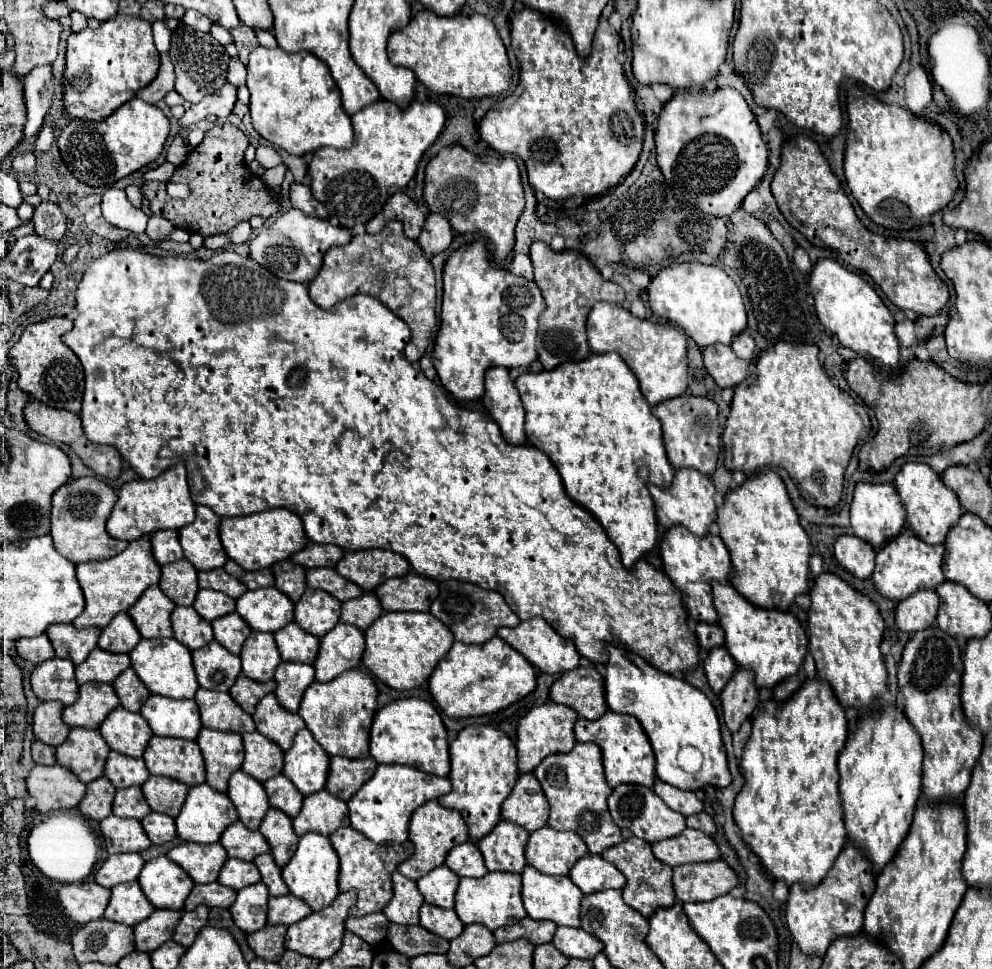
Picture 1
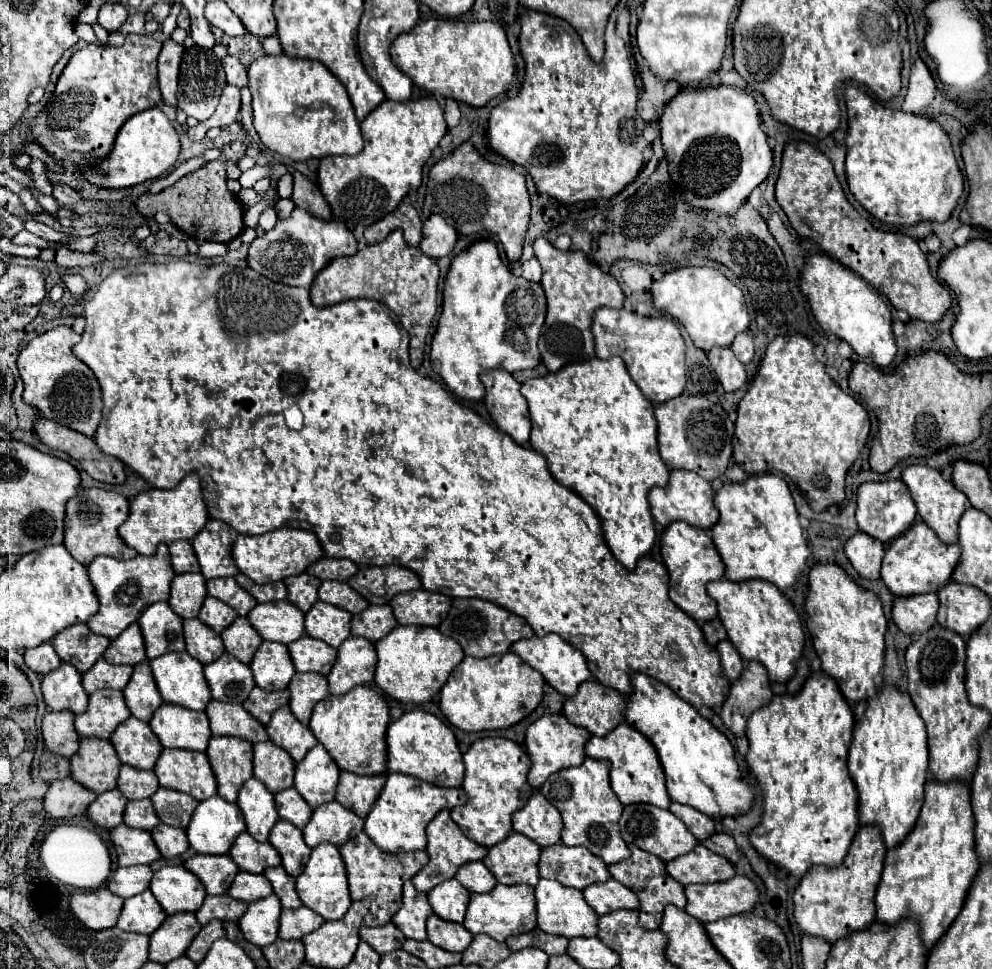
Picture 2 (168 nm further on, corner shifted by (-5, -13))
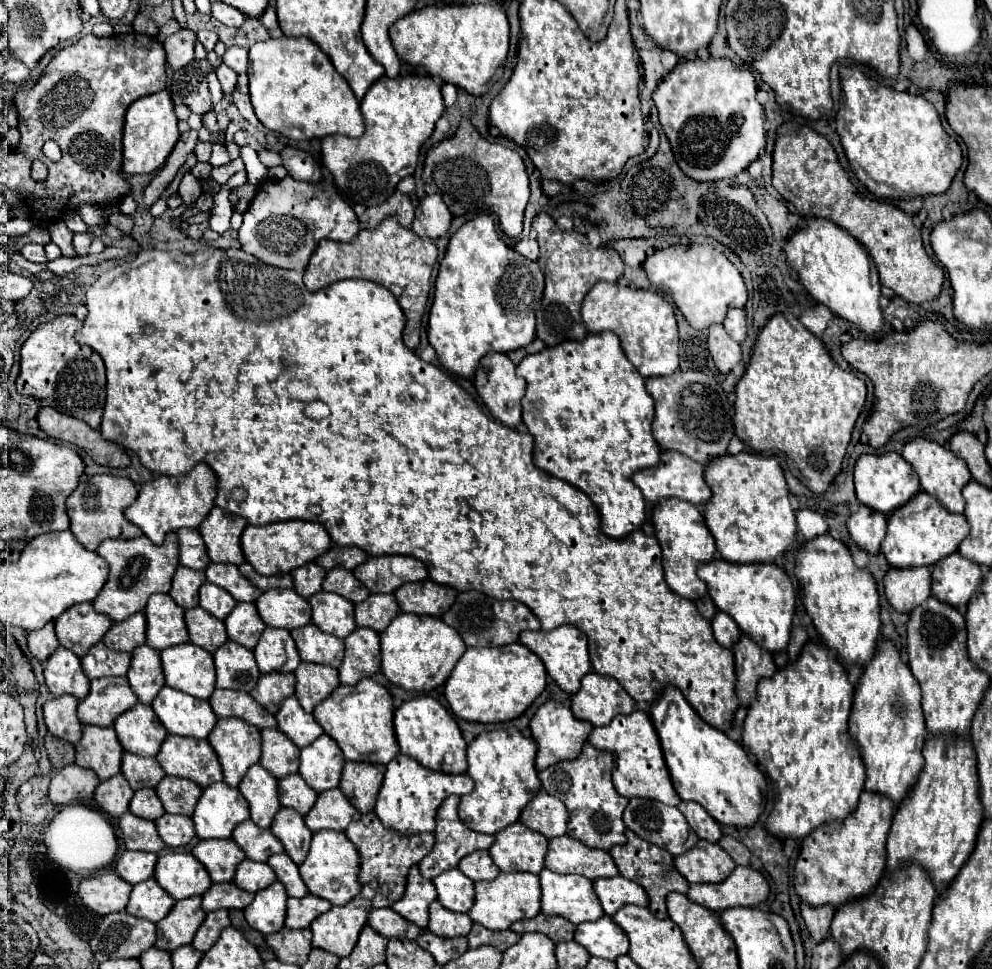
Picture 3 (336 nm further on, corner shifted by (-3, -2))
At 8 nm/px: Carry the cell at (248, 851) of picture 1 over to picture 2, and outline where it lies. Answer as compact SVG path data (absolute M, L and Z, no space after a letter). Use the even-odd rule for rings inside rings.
M242 832L230 848L232 860L240 870L262 874L270 866L280 866L280 854L268 842L256 842L248 832Z

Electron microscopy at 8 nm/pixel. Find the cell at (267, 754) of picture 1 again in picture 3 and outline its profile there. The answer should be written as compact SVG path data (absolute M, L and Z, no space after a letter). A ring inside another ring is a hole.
M262 729L262 757L260 765L266 767L276 779L298 773L300 749L278 729Z

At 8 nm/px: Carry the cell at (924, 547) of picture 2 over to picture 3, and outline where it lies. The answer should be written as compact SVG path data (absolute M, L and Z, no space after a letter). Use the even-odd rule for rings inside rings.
M916 493L908 503L888 517L888 531L882 541L882 553L888 563L898 569L934 565L938 559L958 551L958 543L968 535L970 527L964 515L950 513L934 495Z

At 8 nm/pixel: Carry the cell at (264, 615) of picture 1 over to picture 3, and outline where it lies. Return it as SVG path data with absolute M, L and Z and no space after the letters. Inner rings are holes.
M268 589L256 599L262 621L270 627L298 629L310 623L312 607L294 589Z

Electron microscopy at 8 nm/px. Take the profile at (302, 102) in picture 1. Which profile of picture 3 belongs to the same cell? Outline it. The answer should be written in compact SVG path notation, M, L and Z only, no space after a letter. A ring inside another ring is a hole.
M270 37L262 43L250 47L250 61L248 61L248 81L250 81L250 97L252 107L258 119L274 133L290 137L294 141L316 139L326 135L346 135L346 137L360 137L364 133L364 117L360 113L360 103L354 97L346 79L334 69L328 55L310 39L306 37Z

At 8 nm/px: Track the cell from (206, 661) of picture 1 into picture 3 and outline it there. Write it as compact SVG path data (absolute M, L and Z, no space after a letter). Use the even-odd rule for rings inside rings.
M226 641L214 653L216 665L216 687L220 689L238 689L238 691L252 691L258 683L260 671L254 659L254 653L242 647L236 641Z

